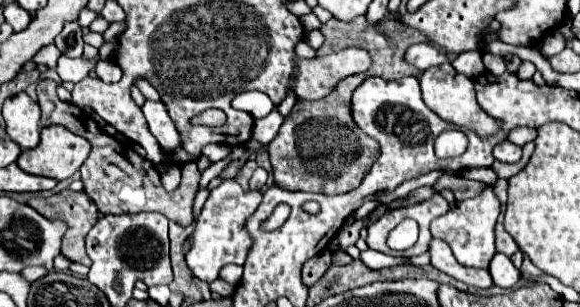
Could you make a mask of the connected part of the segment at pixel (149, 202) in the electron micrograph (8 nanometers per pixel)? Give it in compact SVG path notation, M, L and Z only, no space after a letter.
M39 80L37 84L37 102L41 106L41 126L59 124L69 128L73 134L79 134L91 142L91 154L81 166L81 180L85 184L85 194L95 202L101 214L133 214L133 212L161 212L169 220L189 226L193 222L193 200L199 192L201 172L197 170L197 162L183 164L183 180L175 192L165 192L159 180L157 168L143 156L139 156L129 144L119 142L117 138L105 134L99 124L85 114L79 106L71 102L59 100L55 80Z

